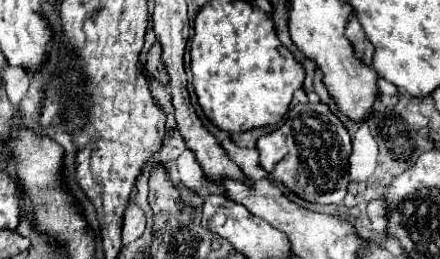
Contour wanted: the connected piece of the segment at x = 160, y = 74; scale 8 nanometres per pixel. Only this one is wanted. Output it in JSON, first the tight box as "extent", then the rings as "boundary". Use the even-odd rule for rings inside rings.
{"extent":[145,42,169,84],"boundary":[[[155,42],[155,44],[149,48],[145,70],[147,70],[147,74],[149,74],[151,78],[159,80],[161,84],[167,84],[167,82],[169,82],[165,64],[163,64],[163,60],[161,60],[161,44],[159,44],[159,42]]]}

